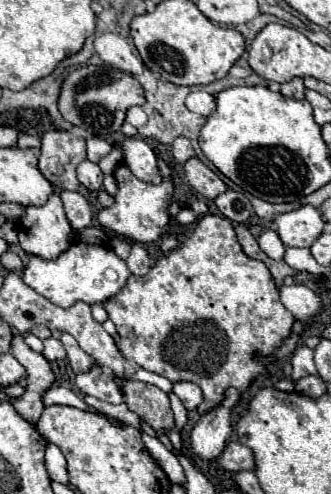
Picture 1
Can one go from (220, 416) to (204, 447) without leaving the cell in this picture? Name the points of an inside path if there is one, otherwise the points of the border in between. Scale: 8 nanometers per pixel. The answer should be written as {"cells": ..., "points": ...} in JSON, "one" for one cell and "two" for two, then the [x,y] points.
{"cells":"one","points":[[217,433]]}

